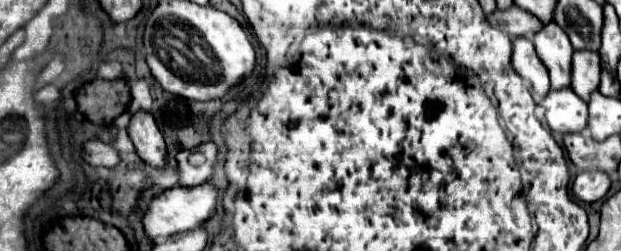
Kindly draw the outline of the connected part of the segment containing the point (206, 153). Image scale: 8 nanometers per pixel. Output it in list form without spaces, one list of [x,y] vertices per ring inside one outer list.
[[[203,143],[197,145],[193,151],[179,151],[175,155],[177,161],[177,173],[179,181],[177,185],[181,187],[195,187],[205,183],[205,179],[211,177],[211,165],[215,161],[217,147],[213,143]]]

